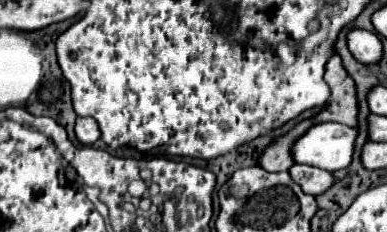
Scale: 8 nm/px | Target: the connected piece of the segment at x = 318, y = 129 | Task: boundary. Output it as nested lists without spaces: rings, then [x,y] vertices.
[[[323,122],[311,126],[291,146],[291,156],[297,164],[309,164],[335,172],[347,168],[353,158],[357,128],[337,122]]]

